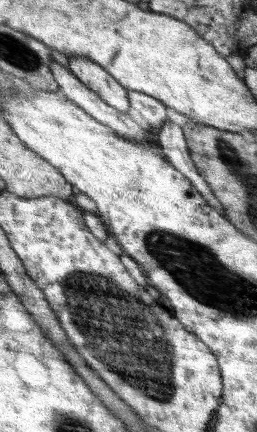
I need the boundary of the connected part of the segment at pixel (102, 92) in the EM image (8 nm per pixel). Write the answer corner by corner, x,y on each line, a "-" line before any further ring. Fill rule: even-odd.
87,57
68,58
69,70
107,105
126,113
130,108
129,90
111,76
100,64

